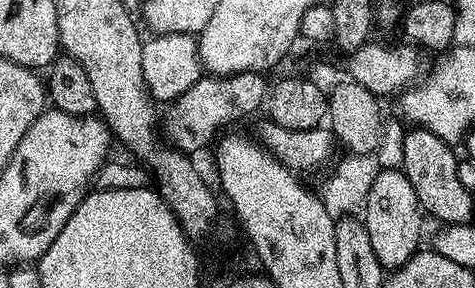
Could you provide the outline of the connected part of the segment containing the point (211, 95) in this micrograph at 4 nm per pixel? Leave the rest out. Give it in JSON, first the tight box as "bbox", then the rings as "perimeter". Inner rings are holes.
{"bbox":[164,70,268,152],"perimeter":[[[245,70],[239,74],[204,76],[192,84],[192,88],[188,88],[188,92],[184,92],[169,107],[171,110],[167,114],[165,111],[164,134],[169,145],[183,152],[202,150],[210,141],[210,145],[215,141],[219,131],[226,128],[221,126],[238,122],[257,110],[261,111],[268,93],[268,82],[262,78],[265,77],[257,70]]]}

